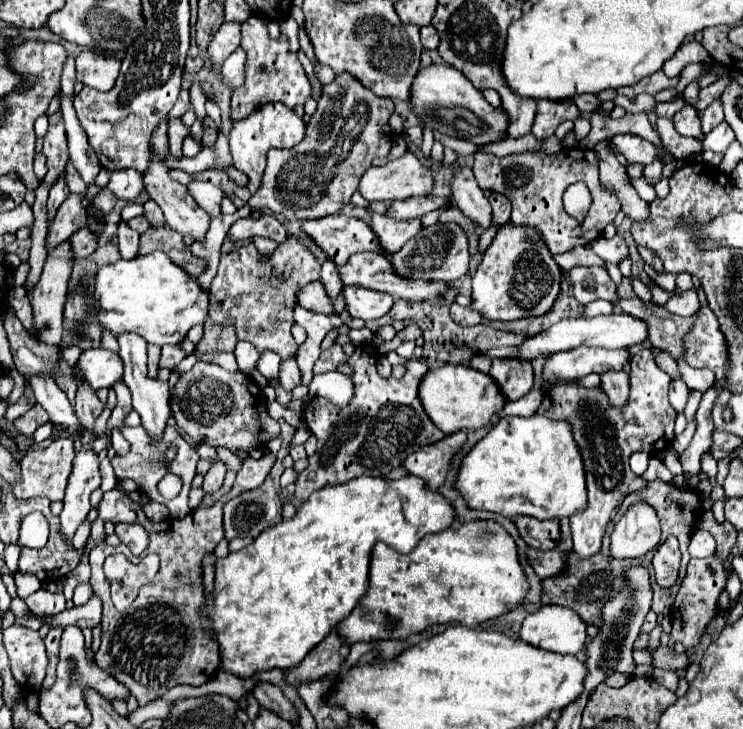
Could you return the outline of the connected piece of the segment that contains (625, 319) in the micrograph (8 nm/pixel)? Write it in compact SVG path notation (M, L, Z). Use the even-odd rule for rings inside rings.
M620 313L620 315L608 315L608 317L592 317L592 319L564 319L536 335L532 335L530 339L526 339L526 343L520 345L520 359L532 361L534 357L540 357L544 353L554 355L566 349L574 349L580 345L598 345L604 349L620 349L620 347L632 347L632 345L642 345L644 341L648 341L648 323L628 315L628 313Z

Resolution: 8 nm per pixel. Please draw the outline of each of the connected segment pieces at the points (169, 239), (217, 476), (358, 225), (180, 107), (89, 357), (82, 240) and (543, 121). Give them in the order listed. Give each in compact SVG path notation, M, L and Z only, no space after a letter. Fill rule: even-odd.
M152 227L144 235L140 235L140 255L152 253L156 249L164 251L176 265L182 265L192 277L198 277L206 267L204 261L190 253L188 245L182 241L182 235L174 233L170 227L164 229Z
M218 461L216 465L210 467L210 471L204 475L204 483L202 483L202 489L204 493L214 493L222 487L224 483L224 475L226 475L226 467L222 461Z
M342 213L330 215L324 219L304 221L302 229L314 237L314 241L328 253L330 259L336 261L336 265L346 265L346 261L360 251L372 251L382 253L384 257L392 257L386 253L372 231L372 227L362 219L352 219Z
M184 89L184 91L180 91L180 97L178 97L176 105L172 107L170 117L180 117L180 115L184 115L184 113L186 113L186 109L188 109L188 101L190 101L188 91L186 91L186 89Z
M106 349L84 351L76 367L96 391L102 387L112 387L124 377L124 363L120 355L114 351L106 351Z
M82 227L78 229L70 239L70 249L74 253L74 257L88 257L94 249L96 249L96 237L90 233L90 229Z
M540 99L538 111L536 111L536 119L532 125L532 135L538 140L543 140L550 135L554 135L558 123L562 119L575 120L580 116L580 112L576 106L570 106L566 110L566 103L573 103L572 99L564 99L564 101L548 101L548 99ZM560 113L560 115L556 115Z

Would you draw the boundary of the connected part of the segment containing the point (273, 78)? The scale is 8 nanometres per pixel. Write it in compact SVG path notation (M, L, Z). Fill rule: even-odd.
M252 15L248 21L241 24L242 43L240 47L246 53L246 83L232 93L232 121L240 121L254 113L258 107L270 101L282 101L290 109L296 105L304 105L308 99L312 99L312 87L310 81L298 61L298 30L299 26L292 17L279 22L280 39L272 39L268 34L267 21Z

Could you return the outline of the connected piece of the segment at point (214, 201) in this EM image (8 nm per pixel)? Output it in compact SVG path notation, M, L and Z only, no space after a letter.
M192 181L188 185L188 191L198 201L198 205L202 205L202 209L206 209L206 213L210 217L220 215L220 203L224 199L224 193L220 187L212 185L208 181Z

